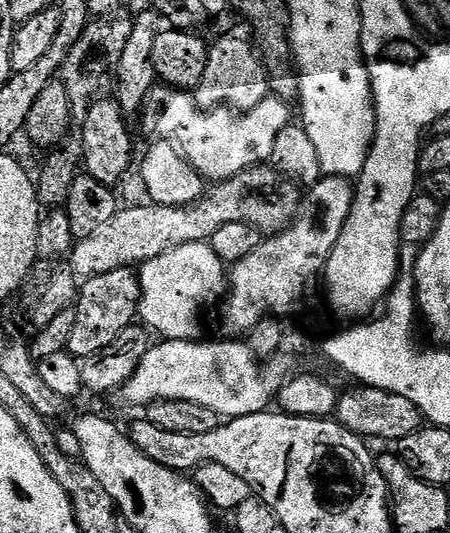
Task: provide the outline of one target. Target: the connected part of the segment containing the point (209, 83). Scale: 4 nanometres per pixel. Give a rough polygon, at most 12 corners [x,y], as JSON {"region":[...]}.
{"region":[[253,30],[209,44],[192,91],[203,109],[241,113],[270,95]]}

